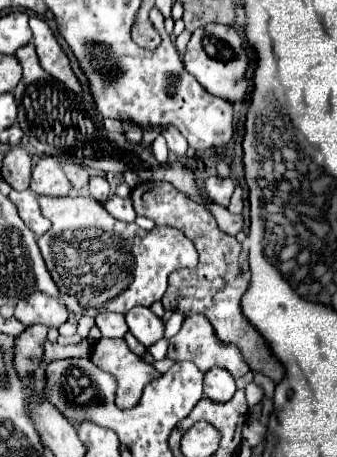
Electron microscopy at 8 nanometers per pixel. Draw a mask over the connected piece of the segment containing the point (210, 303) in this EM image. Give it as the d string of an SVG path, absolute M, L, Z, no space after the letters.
M161 181L139 183L131 191L131 199L137 215L153 219L155 225L159 227L161 225L177 227L179 231L189 235L189 239L193 239L195 249L199 253L197 269L181 269L173 273L173 277L169 277L167 293L161 299L161 303L165 303L165 311L181 313L183 317L189 317L193 313L203 313L213 325L217 339L223 345L235 345L253 373L267 375L275 383L279 383L283 379L283 367L279 365L279 361L275 361L263 337L249 325L249 321L243 317L239 309L239 299L249 285L249 281L243 279L239 269L239 253L241 253L239 241L223 233L217 221L213 219L213 215L203 205L197 205L195 201L191 201L185 193L177 191L171 183L161 183Z

